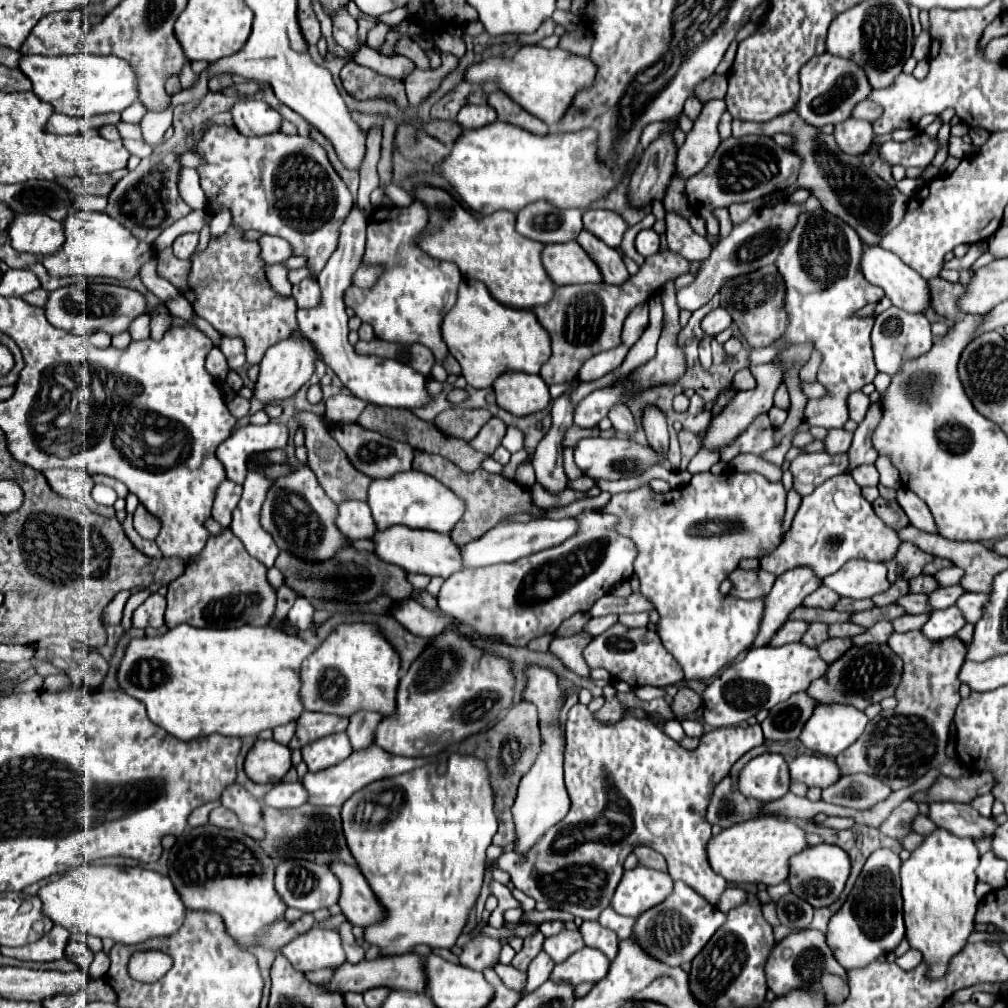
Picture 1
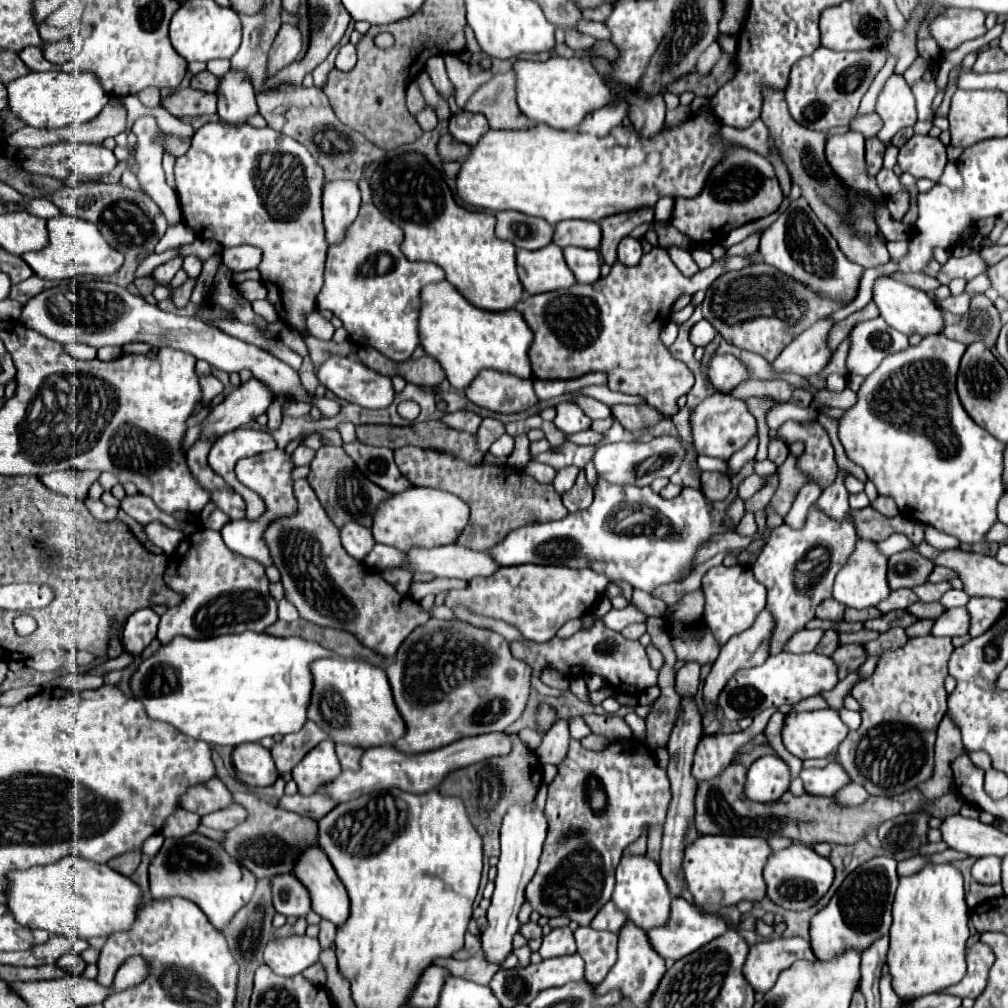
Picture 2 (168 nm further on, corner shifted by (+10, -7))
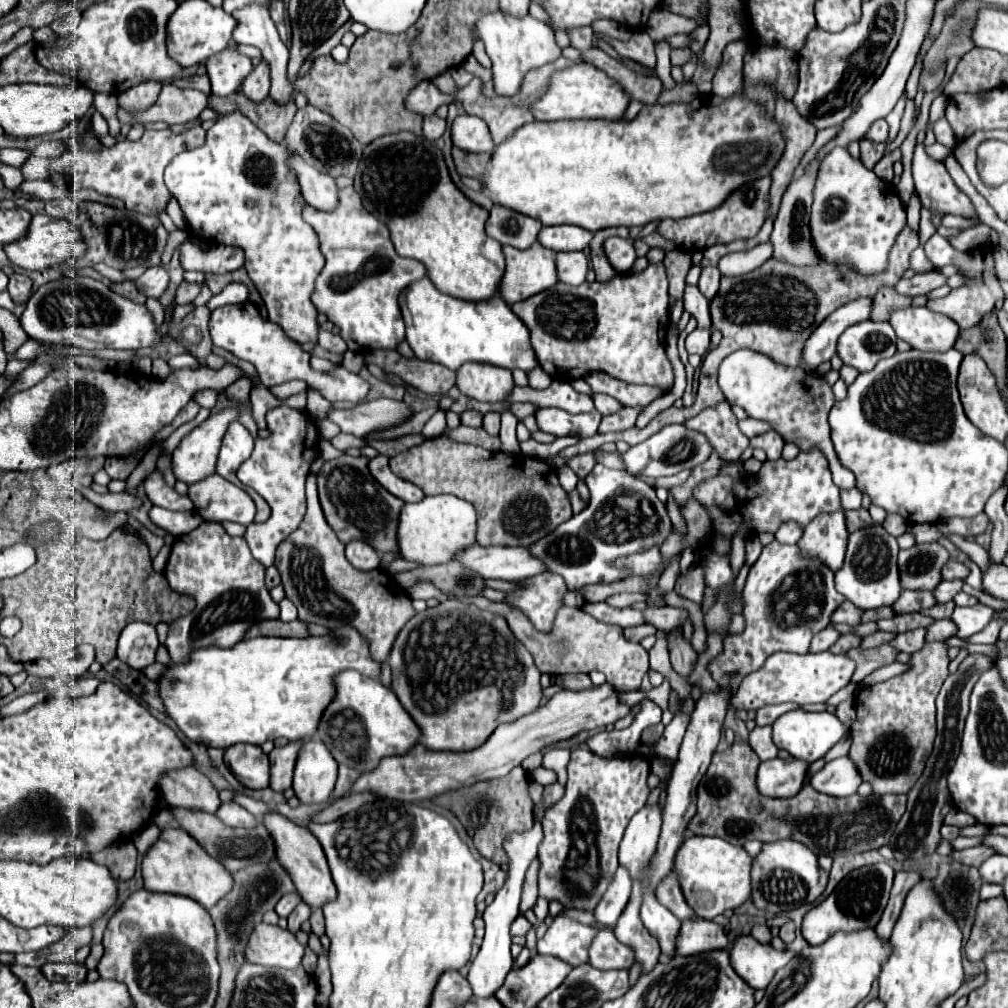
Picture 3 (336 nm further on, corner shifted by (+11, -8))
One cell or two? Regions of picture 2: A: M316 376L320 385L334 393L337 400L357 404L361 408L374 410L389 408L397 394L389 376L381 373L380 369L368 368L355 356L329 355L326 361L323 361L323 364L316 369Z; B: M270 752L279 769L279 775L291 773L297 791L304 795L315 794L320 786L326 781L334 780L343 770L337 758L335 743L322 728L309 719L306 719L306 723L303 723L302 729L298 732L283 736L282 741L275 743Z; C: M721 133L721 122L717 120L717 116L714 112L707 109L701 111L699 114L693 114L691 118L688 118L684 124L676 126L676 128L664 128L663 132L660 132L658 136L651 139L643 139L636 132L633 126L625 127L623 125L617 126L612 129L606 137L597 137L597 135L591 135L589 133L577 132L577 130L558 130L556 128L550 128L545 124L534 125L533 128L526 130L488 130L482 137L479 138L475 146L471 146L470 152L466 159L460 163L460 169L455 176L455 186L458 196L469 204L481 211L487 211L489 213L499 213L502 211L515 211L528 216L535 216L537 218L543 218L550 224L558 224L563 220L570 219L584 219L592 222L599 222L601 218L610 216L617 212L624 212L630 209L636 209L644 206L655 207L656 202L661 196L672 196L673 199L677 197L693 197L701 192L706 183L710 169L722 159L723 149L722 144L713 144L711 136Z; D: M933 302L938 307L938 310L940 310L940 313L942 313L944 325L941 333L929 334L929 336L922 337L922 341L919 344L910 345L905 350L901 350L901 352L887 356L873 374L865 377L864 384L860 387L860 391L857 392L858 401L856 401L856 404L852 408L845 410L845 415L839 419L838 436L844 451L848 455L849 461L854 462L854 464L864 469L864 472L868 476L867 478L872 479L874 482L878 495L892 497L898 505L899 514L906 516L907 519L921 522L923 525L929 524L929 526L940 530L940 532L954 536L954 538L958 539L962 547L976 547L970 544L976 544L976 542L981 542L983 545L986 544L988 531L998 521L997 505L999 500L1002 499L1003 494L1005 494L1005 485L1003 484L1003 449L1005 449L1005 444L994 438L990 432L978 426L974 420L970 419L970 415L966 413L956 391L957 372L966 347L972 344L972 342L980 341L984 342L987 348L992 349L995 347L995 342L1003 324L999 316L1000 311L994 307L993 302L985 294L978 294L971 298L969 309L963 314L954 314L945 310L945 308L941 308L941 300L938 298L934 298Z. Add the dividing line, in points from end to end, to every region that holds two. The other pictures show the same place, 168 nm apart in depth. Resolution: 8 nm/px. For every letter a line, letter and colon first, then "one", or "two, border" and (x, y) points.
A: one
B: two, border (329, 739), (324, 739), (317, 743), (292, 768), (291, 772)
C: one
D: two, border (941, 333), (950, 339), (961, 341), (966, 346)

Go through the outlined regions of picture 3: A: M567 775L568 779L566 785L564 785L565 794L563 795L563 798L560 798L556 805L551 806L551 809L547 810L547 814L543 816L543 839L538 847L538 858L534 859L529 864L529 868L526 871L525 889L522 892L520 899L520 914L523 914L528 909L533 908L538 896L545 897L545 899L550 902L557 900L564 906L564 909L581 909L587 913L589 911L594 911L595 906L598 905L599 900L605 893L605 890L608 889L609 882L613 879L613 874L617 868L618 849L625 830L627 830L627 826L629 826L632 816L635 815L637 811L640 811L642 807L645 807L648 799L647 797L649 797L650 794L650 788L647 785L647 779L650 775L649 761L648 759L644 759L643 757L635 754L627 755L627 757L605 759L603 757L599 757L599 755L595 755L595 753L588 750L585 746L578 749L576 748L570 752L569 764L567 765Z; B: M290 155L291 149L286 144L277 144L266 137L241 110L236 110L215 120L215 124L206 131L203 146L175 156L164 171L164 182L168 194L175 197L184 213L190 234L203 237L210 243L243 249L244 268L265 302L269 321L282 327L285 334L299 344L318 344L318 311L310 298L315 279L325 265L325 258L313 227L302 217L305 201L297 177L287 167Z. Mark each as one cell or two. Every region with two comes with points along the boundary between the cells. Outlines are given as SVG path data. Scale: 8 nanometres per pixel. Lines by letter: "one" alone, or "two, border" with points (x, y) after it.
A: two, border (538, 857), (537, 876), (538, 895)
B: one

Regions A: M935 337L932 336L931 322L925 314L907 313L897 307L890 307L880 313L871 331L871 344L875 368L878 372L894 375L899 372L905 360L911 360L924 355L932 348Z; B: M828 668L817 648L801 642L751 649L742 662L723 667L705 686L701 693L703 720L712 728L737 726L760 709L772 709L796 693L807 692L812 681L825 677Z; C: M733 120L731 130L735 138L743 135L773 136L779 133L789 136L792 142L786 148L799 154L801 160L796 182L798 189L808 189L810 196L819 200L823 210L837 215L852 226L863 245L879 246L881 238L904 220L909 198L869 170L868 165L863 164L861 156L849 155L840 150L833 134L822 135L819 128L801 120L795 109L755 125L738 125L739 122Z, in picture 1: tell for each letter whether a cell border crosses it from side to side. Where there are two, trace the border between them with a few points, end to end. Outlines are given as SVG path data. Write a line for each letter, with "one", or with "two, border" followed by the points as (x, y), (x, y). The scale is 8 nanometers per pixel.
A: one
B: one
C: one

